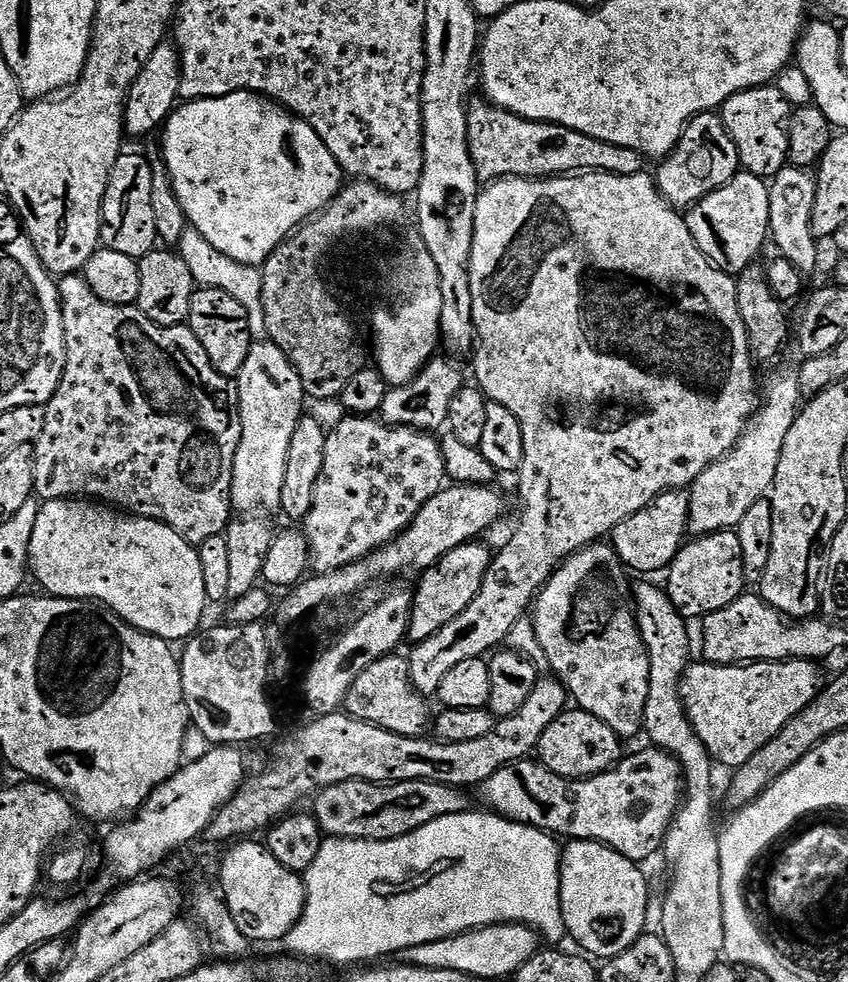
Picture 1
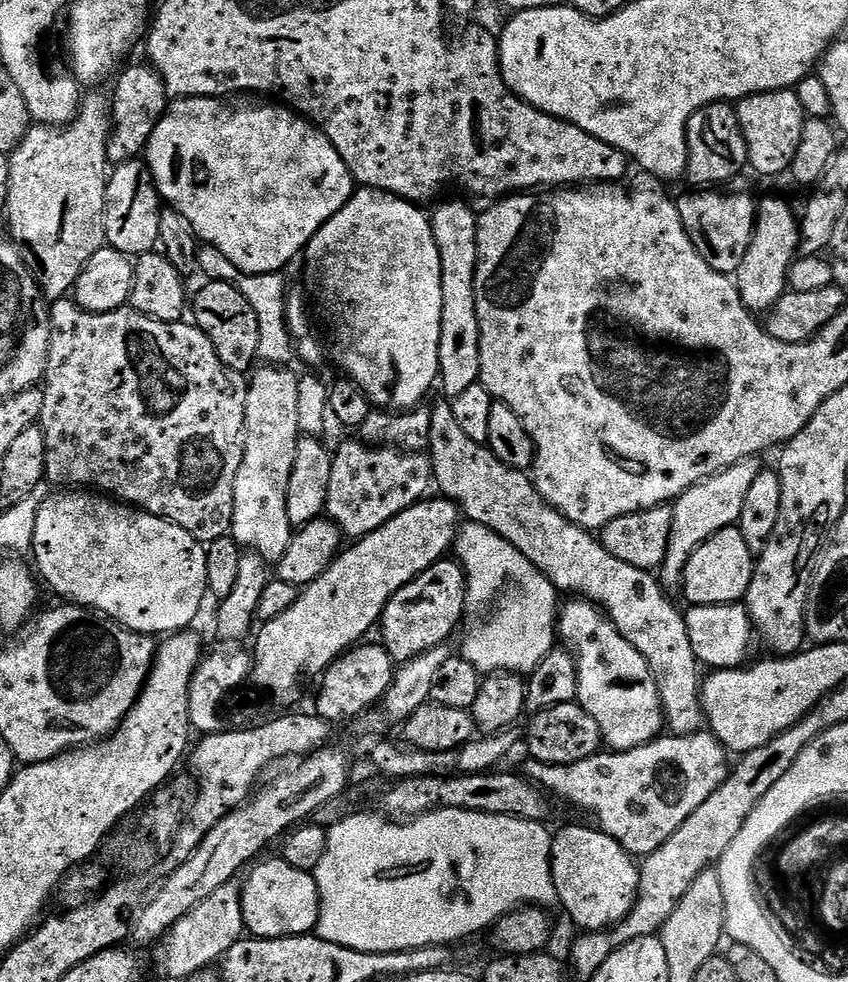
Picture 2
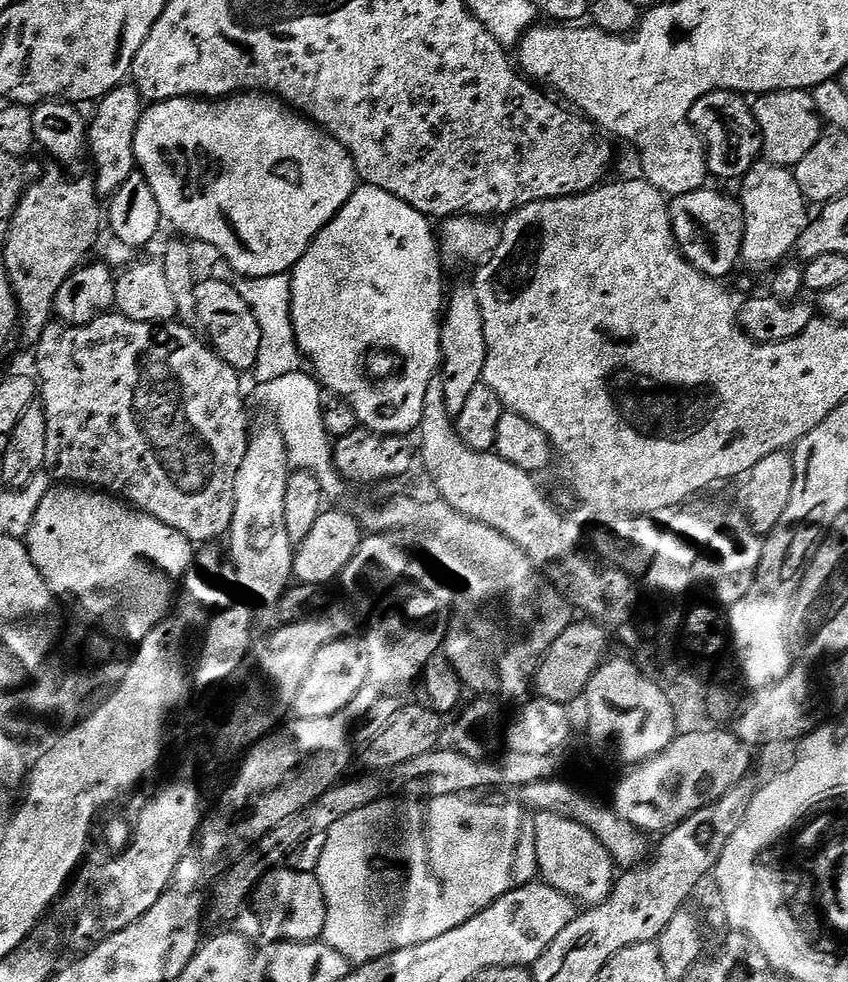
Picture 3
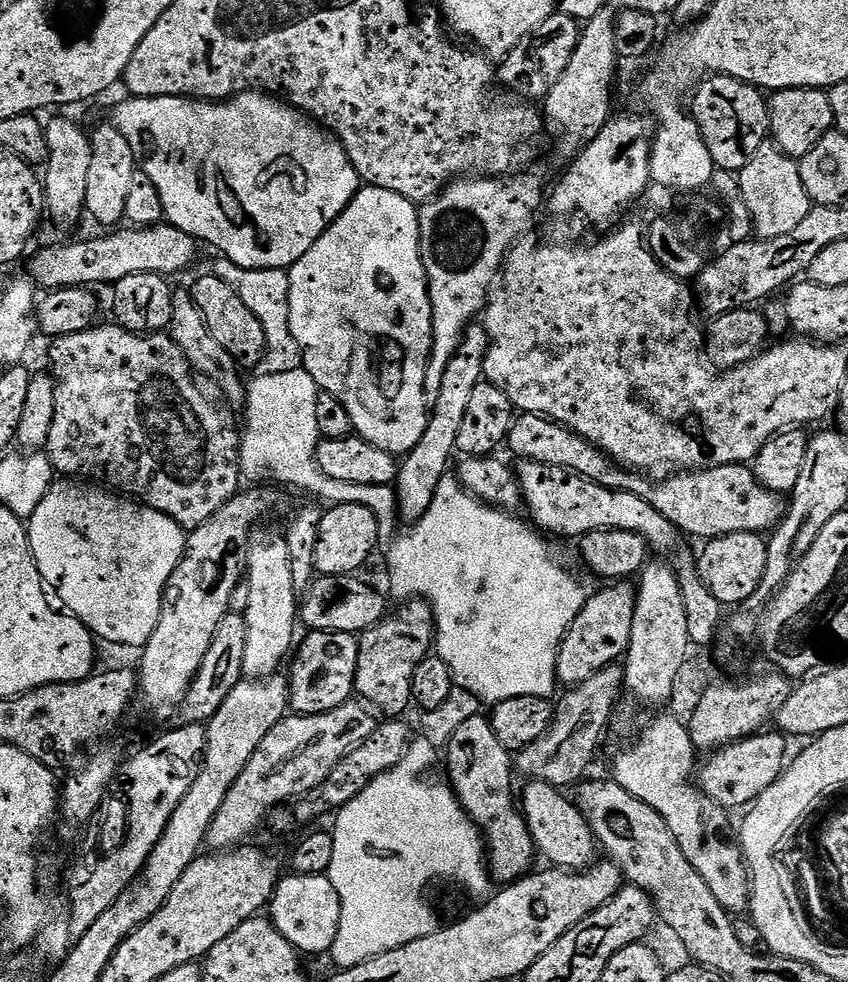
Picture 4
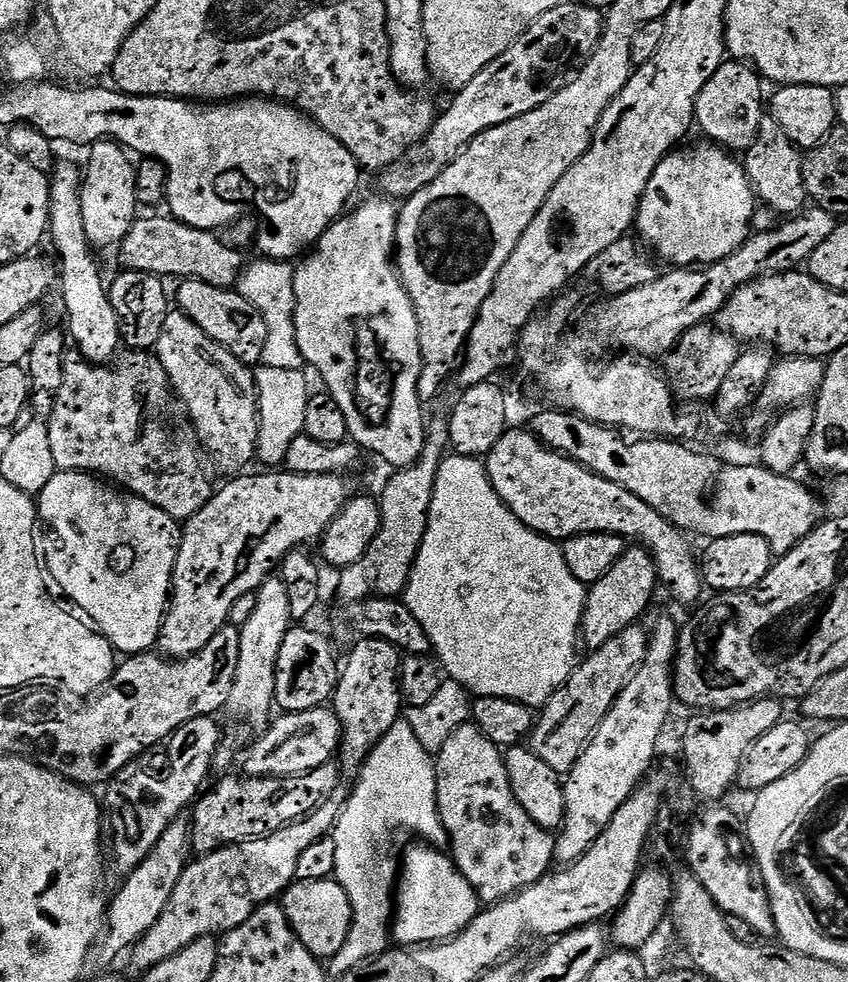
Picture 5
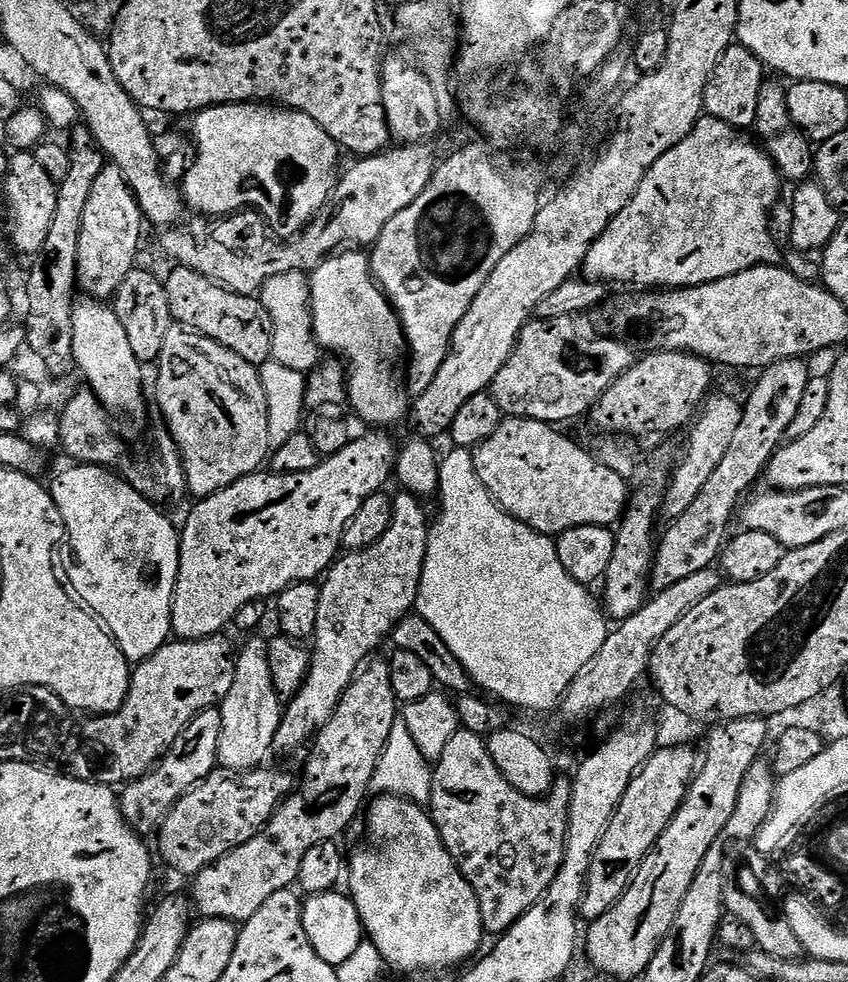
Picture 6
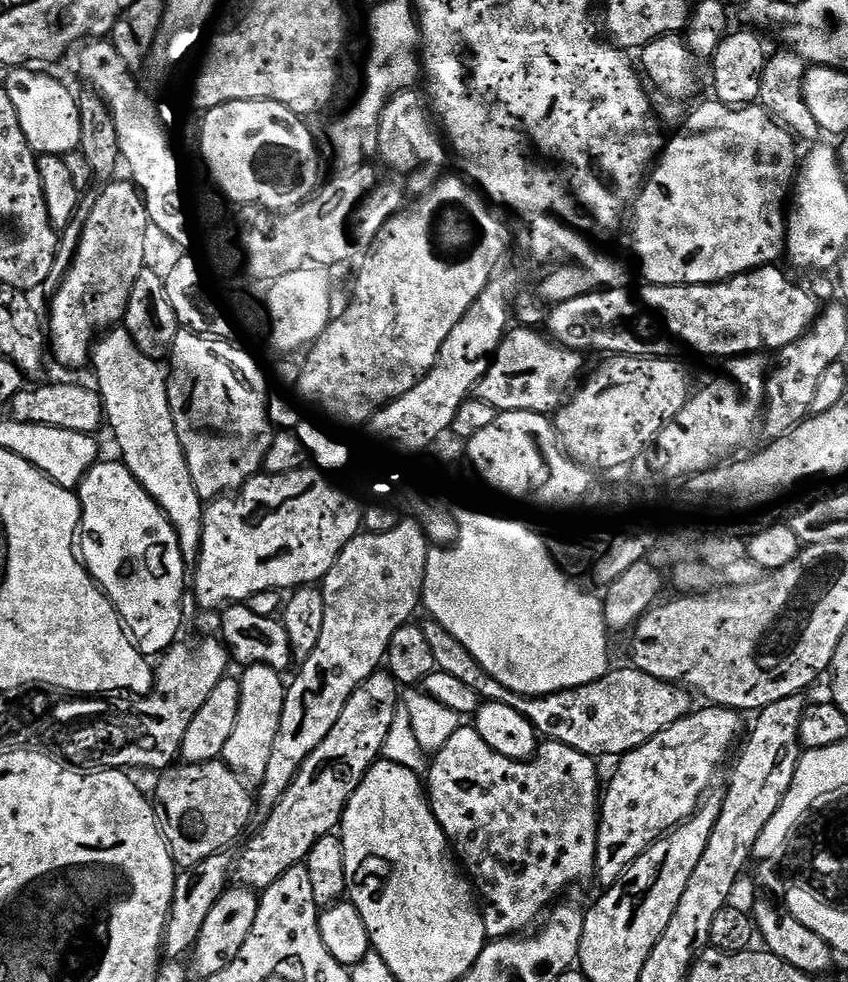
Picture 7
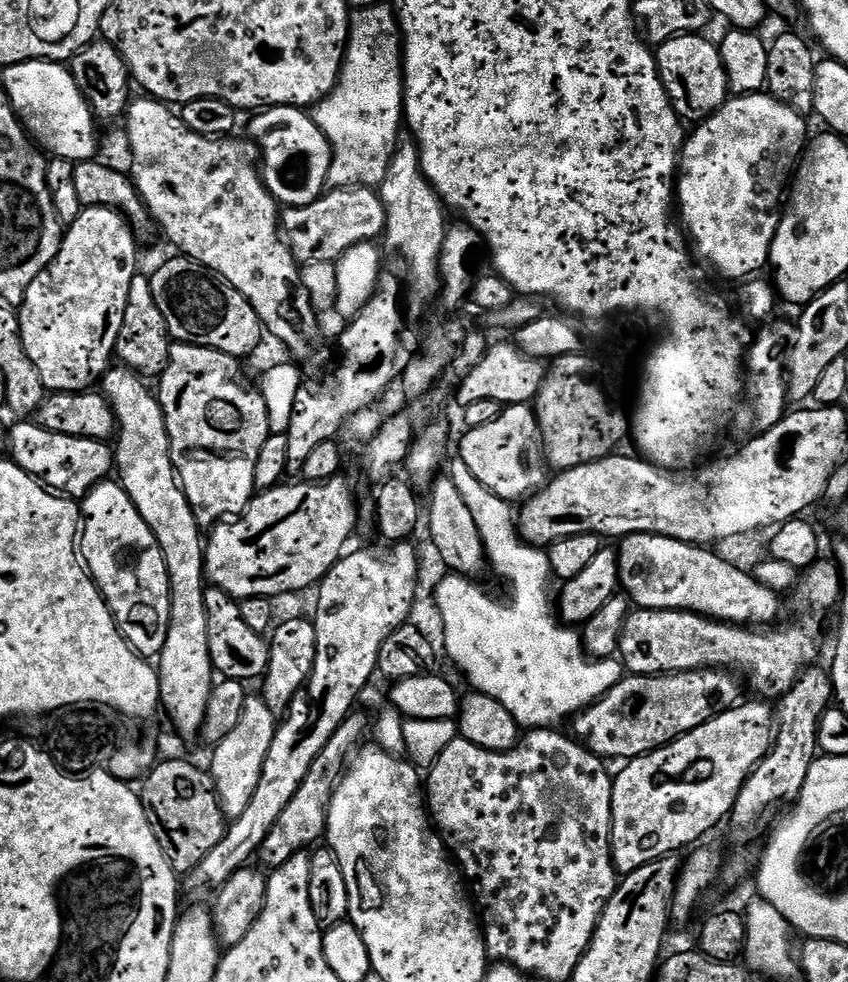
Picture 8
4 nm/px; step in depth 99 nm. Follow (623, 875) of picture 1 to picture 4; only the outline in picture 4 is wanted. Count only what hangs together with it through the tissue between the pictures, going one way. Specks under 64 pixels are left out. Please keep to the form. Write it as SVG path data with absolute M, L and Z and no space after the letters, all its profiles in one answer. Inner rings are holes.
M529 779L524 788L524 797L519 797L518 804L522 815L536 844L537 853L545 856L549 865L565 870L583 870L593 863L598 856L596 837L586 818L571 799L568 800L561 789L550 786L550 782Z

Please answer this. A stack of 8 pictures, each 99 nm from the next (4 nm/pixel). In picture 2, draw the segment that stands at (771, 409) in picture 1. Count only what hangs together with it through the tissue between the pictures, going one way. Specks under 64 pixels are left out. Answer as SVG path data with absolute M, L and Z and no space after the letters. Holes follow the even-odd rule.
M759 459L743 460L729 468L723 468L721 472L698 481L677 496L672 509L672 525L670 526L670 546L666 550L666 558L659 569L658 576L665 589L679 589L684 579L686 562L718 530L733 527L739 521L742 514L742 506L746 506L746 494L754 483L754 478L762 471Z

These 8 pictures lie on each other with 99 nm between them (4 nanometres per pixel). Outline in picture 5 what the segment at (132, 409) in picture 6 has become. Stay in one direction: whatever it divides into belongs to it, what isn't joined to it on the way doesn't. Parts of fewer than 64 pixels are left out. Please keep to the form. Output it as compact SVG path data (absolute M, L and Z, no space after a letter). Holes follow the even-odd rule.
M57 163L50 173L52 189L50 190L50 218L48 219L48 230L50 233L50 244L56 247L56 252L60 255L58 259L58 292L64 295L64 308L68 311L67 335L71 343L76 343L75 351L83 356L85 360L92 364L101 366L115 361L122 348L120 338L120 327L118 326L118 314L114 314L114 306L109 289L106 287L106 280L100 277L100 268L96 265L97 253L92 247L92 243L86 238L86 222L82 222L82 202L80 201L80 190L84 187L84 177L82 168L76 164Z

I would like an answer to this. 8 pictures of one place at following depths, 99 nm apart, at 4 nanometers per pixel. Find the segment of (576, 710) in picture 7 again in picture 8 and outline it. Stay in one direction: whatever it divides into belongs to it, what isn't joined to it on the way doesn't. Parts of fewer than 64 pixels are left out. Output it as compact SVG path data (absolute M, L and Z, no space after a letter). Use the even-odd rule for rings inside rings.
M721 669L659 676L625 675L602 699L576 714L573 735L600 759L622 758L624 762L636 759L735 707L741 696L733 676Z

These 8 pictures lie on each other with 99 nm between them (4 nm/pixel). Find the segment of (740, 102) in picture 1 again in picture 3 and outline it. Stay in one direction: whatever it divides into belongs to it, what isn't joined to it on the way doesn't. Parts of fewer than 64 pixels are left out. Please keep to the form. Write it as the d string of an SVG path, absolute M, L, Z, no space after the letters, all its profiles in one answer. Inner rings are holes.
M799 88L798 90L765 92L757 95L751 101L751 105L752 113L756 119L756 131L760 134L760 147L763 159L770 164L795 169L796 164L802 162L802 158L806 158L806 154L810 154L810 150L814 150L818 138L822 135L822 121L820 115L816 113L811 91Z

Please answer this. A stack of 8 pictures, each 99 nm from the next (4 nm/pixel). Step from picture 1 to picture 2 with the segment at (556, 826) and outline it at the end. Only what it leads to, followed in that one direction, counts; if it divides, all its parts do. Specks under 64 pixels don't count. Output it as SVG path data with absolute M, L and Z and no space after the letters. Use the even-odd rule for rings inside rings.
M701 730L690 736L661 734L634 750L601 750L573 764L543 764L529 759L522 772L549 797L589 812L596 819L595 827L618 841L629 856L643 858L658 850L714 790L726 783L728 759L730 753L724 743L711 731Z

